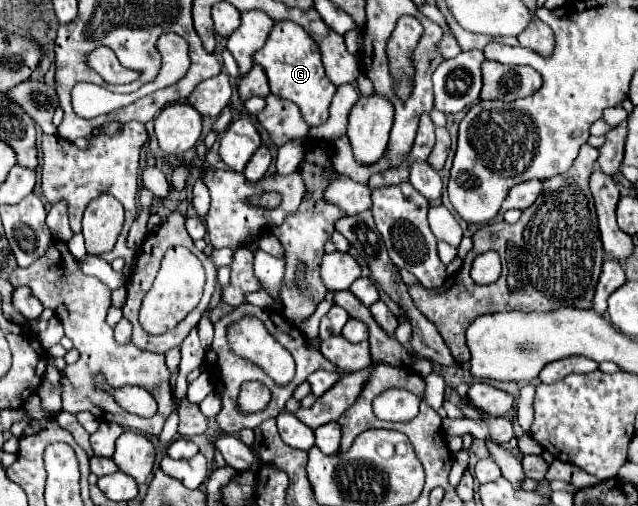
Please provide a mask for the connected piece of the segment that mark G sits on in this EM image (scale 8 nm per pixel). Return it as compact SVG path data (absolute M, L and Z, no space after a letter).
M276 22L264 48L254 54L254 62L266 70L272 94L278 94L298 104L302 118L310 126L320 126L328 120L328 108L332 96L336 94L336 86L328 80L324 72L318 44L310 40L310 36L302 30L302 26L294 22Z

